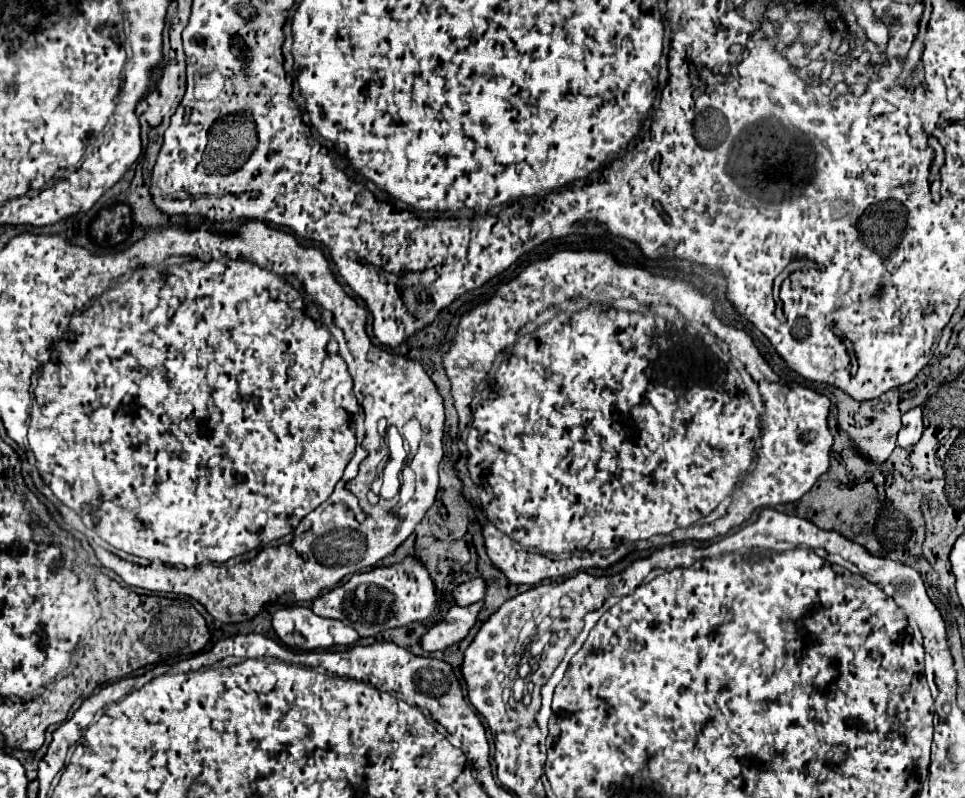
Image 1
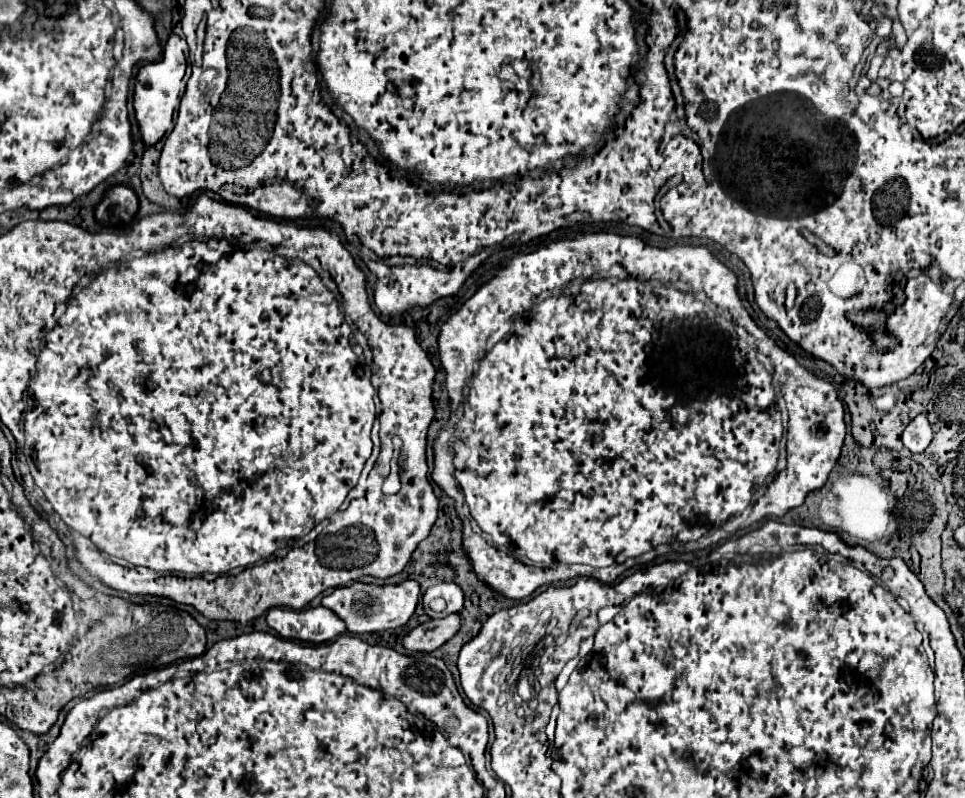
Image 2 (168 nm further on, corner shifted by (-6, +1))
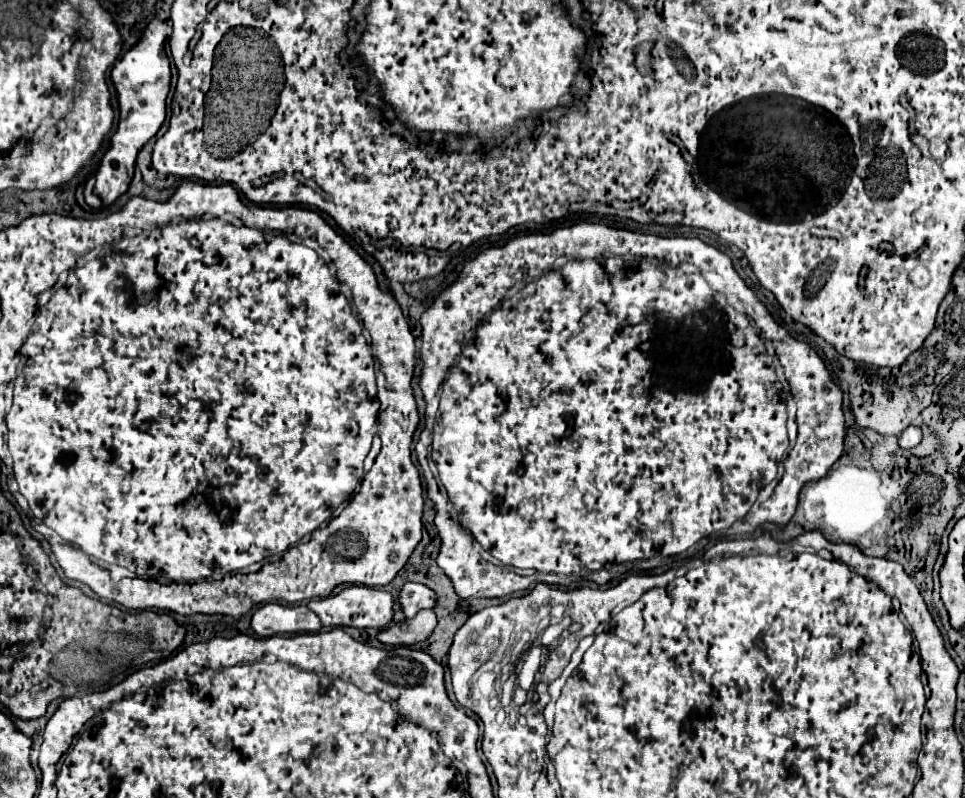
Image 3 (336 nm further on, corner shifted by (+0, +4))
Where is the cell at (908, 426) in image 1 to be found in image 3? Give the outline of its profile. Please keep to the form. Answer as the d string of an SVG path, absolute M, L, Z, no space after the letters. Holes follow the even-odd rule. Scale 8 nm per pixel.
M908 426L908 428L900 434L898 444L900 444L900 448L908 450L908 448L918 446L918 444L920 444L920 440L922 440L922 430L920 430L918 426Z

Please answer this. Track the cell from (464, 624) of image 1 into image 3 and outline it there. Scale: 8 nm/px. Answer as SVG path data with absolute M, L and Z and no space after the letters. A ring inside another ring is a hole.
M420 610L414 618L402 620L400 626L398 626L398 622L390 624L376 638L388 646L410 646L410 644L424 642L432 634L432 628L436 628L434 612Z

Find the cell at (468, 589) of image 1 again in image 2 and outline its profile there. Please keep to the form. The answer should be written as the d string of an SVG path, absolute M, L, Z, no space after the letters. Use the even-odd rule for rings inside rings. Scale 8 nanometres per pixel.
M438 583L432 585L426 593L424 593L424 611L428 617L446 617L450 613L458 613L464 607L464 593L456 583ZM434 599L444 599L446 601L446 609L442 611L434 611L430 607L430 603Z

